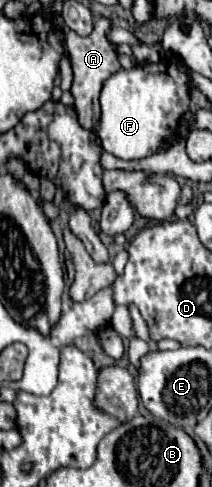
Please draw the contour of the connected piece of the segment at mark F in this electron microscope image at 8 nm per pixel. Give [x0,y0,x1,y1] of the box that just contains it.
[98,60,194,160]

